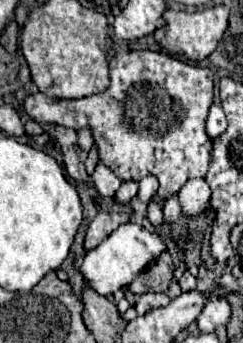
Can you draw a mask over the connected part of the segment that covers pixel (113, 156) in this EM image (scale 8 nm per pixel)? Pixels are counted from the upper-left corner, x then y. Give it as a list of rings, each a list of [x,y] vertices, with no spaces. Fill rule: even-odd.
[[[155,52],[155,68],[151,68],[151,76],[153,78],[149,80],[153,82],[147,82],[147,78],[135,82],[111,82],[105,92],[71,102],[57,98],[47,100],[43,92],[37,92],[25,98],[25,112],[39,124],[55,124],[55,126],[59,124],[73,130],[89,128],[95,138],[101,164],[111,168],[123,182],[127,180],[139,182],[147,174],[157,176],[159,180],[157,196],[165,200],[177,194],[187,180],[203,178],[207,174],[211,140],[205,132],[205,118],[209,106],[213,104],[213,72],[209,68],[189,66],[185,62],[173,60],[163,52]]]

